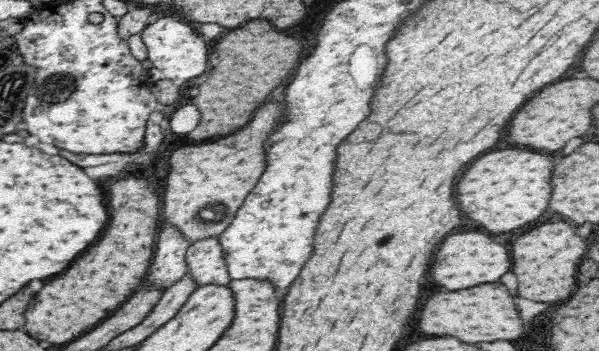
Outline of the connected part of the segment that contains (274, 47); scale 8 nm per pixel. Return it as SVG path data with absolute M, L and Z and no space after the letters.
M252 20L228 34L224 34L216 42L218 52L218 66L212 68L208 82L204 82L198 90L198 96L192 100L198 110L202 112L202 120L196 126L196 130L190 132L190 140L204 140L212 138L214 134L222 132L234 132L252 116L252 110L260 106L266 100L270 92L282 84L282 80L290 74L292 68L296 68L302 46L296 38L284 36L266 20Z

